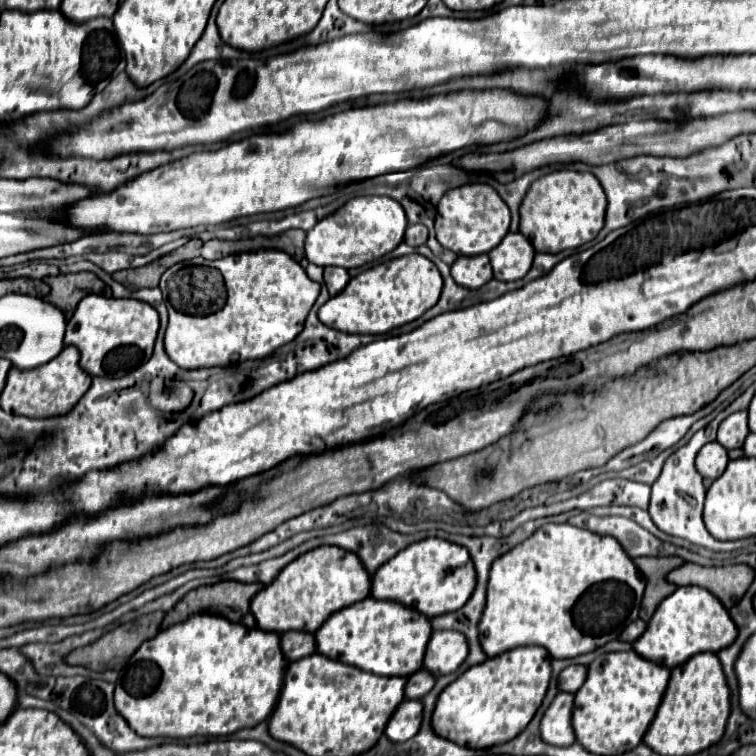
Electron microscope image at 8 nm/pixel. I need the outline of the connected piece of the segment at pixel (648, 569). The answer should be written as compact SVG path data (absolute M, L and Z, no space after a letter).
M667 556L667 558L637 558L633 560L639 572L645 576L645 596L641 600L641 612L639 618L649 620L655 612L655 608L665 600L669 594L675 592L675 586L665 580L667 572L681 566L683 558L679 556Z

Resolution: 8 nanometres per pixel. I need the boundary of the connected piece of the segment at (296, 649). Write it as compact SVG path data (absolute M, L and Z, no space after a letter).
M283 632L279 638L283 656L287 656L289 662L311 656L315 652L315 638L309 632Z

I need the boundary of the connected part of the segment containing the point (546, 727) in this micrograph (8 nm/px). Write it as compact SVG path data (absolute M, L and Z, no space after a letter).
M559 692L541 718L541 740L553 746L571 746L573 728L569 728L569 712L573 708L573 694Z

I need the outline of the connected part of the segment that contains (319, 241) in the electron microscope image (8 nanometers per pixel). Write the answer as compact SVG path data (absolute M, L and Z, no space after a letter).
M359 196L345 202L333 214L317 222L305 238L305 256L317 266L341 266L359 268L373 262L403 242L407 228L407 216L401 204L385 196Z

